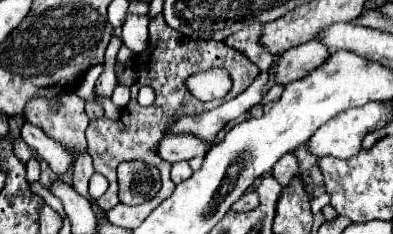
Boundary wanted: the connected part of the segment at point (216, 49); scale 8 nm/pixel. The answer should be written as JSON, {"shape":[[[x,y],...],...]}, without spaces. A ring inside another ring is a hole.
{"shape":[[[155,16],[149,24],[149,48],[145,54],[141,54],[143,58],[143,68],[139,70],[139,78],[137,82],[131,86],[131,94],[133,100],[129,102],[129,106],[123,110],[121,118],[117,122],[109,120],[109,118],[99,118],[99,120],[91,120],[87,126],[87,144],[89,144],[89,154],[93,158],[93,166],[95,172],[103,174],[109,180],[109,188],[107,192],[95,200],[95,204],[99,208],[111,210],[115,204],[119,204],[117,198],[117,166],[121,162],[132,160],[143,160],[149,162],[153,166],[159,168],[161,172],[161,180],[163,180],[163,188],[159,192],[157,198],[149,200],[149,214],[151,210],[155,210],[175,188],[175,184],[169,178],[169,170],[171,164],[165,164],[165,160],[157,160],[157,156],[153,156],[153,144],[157,144],[163,138],[163,132],[169,124],[173,124],[177,118],[187,116],[187,114],[201,114],[207,112],[211,108],[217,106],[217,102],[201,102],[197,98],[193,98],[189,94],[189,90],[185,88],[185,80],[187,76],[205,70],[205,68],[213,68],[213,66],[223,66],[231,78],[233,78],[233,88],[229,92],[229,100],[235,98],[237,94],[241,94],[241,90],[245,90],[247,86],[251,86],[251,82],[259,76],[259,68],[249,62],[249,58],[245,58],[241,52],[225,46],[223,42],[193,42],[193,40],[185,40],[181,38],[181,34],[173,32],[173,28],[169,28],[163,20],[163,16]],[[141,86],[151,86],[155,90],[155,102],[151,106],[139,106],[137,104],[137,92]]]}

